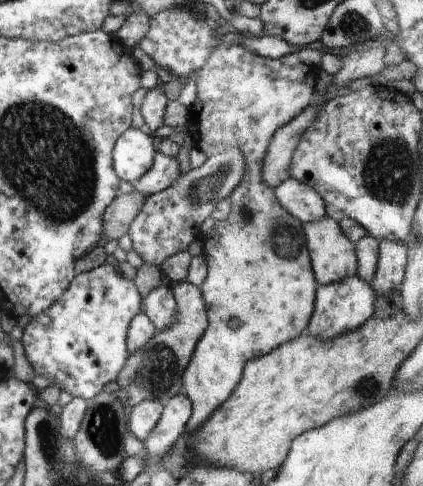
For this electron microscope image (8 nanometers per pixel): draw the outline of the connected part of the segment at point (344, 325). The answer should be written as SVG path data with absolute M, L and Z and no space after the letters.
M359 276L343 281L319 285L315 292L315 305L308 328L310 334L318 339L335 339L359 329L368 319L373 318L375 290Z

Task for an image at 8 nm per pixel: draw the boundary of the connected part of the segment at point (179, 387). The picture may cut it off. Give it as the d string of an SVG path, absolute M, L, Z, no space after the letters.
M184 280L176 283L172 292L177 302L175 321L168 329L157 331L144 347L129 354L128 362L117 380L120 390L125 391L121 396L129 409L142 401L157 400L165 405L174 396L185 394L183 374L209 322L199 287Z

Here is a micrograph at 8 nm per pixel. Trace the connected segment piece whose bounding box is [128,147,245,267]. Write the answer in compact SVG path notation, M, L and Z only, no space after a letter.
M230 147L209 156L199 168L185 172L167 189L150 195L129 228L133 250L144 263L157 267L173 254L186 251L193 240L190 232L193 228L199 228L200 224L211 216L221 200L231 196L244 173L242 153L238 148Z

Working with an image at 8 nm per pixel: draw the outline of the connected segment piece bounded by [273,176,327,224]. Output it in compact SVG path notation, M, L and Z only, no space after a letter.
M290 176L274 190L278 202L301 223L311 223L327 216L324 199L306 183Z

